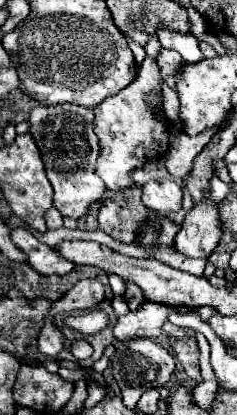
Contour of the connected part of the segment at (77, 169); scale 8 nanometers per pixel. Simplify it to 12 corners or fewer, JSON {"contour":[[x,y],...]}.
{"contour":[[36,105],[28,123],[54,207],[88,213],[106,185],[92,109]]}

